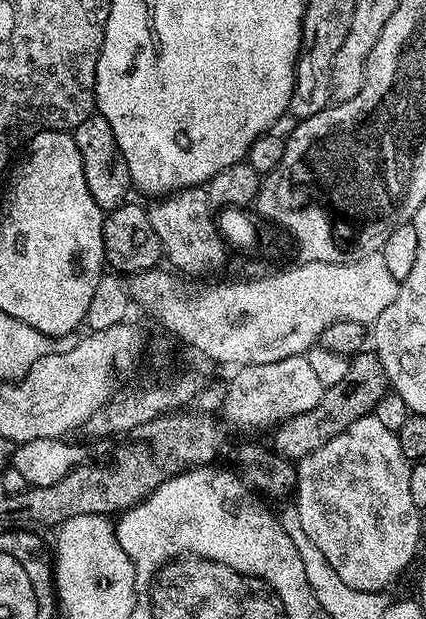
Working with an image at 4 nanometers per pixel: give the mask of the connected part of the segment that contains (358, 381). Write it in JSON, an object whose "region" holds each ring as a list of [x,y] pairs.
{"region":[[[375,352],[357,353],[349,360],[346,376],[325,388],[322,399],[318,399],[318,407],[302,411],[288,421],[281,421],[271,430],[271,452],[277,457],[299,463],[306,455],[310,455],[310,451],[318,451],[318,447],[330,443],[334,435],[342,435],[342,431],[346,431],[346,427],[350,427],[354,419],[369,416],[375,410],[378,399],[382,399],[382,395],[389,392],[389,389],[388,376]]]}

